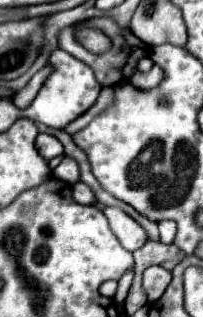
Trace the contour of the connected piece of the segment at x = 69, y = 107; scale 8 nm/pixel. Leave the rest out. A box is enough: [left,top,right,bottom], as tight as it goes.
[22,50,102,128]

